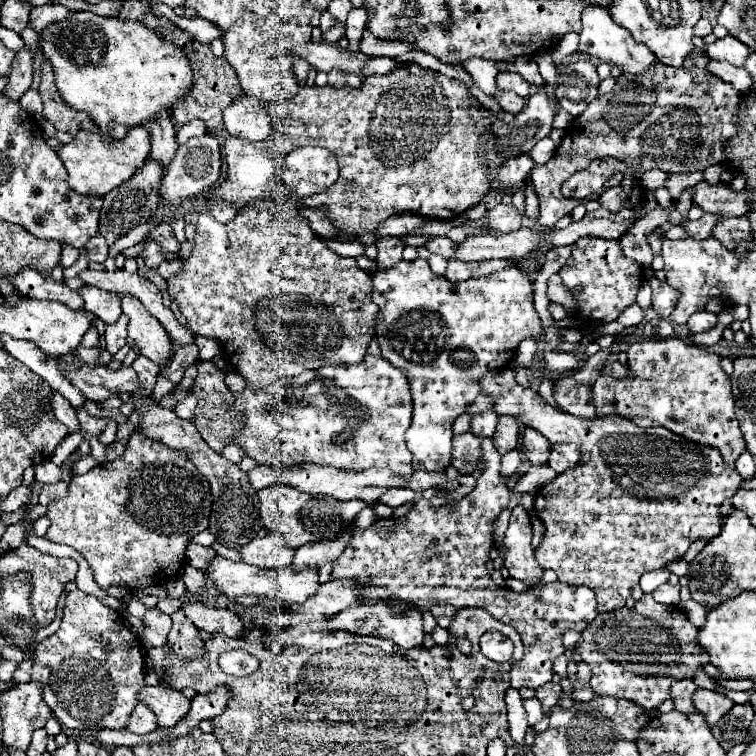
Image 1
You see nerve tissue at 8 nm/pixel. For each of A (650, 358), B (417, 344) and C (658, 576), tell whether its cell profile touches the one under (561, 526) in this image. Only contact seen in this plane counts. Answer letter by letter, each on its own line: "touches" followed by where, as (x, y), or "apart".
A: touches (673, 433)
B: touches (487, 373)
C: touches (649, 570)

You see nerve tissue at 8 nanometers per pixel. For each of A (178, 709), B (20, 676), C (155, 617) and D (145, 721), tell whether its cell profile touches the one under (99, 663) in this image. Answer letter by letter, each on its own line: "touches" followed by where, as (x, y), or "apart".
A: touches (137, 693)
B: touches (31, 668)
C: touches (142, 643)
D: touches (131, 714)

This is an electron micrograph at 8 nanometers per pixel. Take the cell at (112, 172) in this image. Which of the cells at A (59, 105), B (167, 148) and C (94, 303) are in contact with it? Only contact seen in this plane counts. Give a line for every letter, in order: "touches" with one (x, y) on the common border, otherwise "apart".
A: touches (79, 125)
B: touches (150, 141)
C: apart

